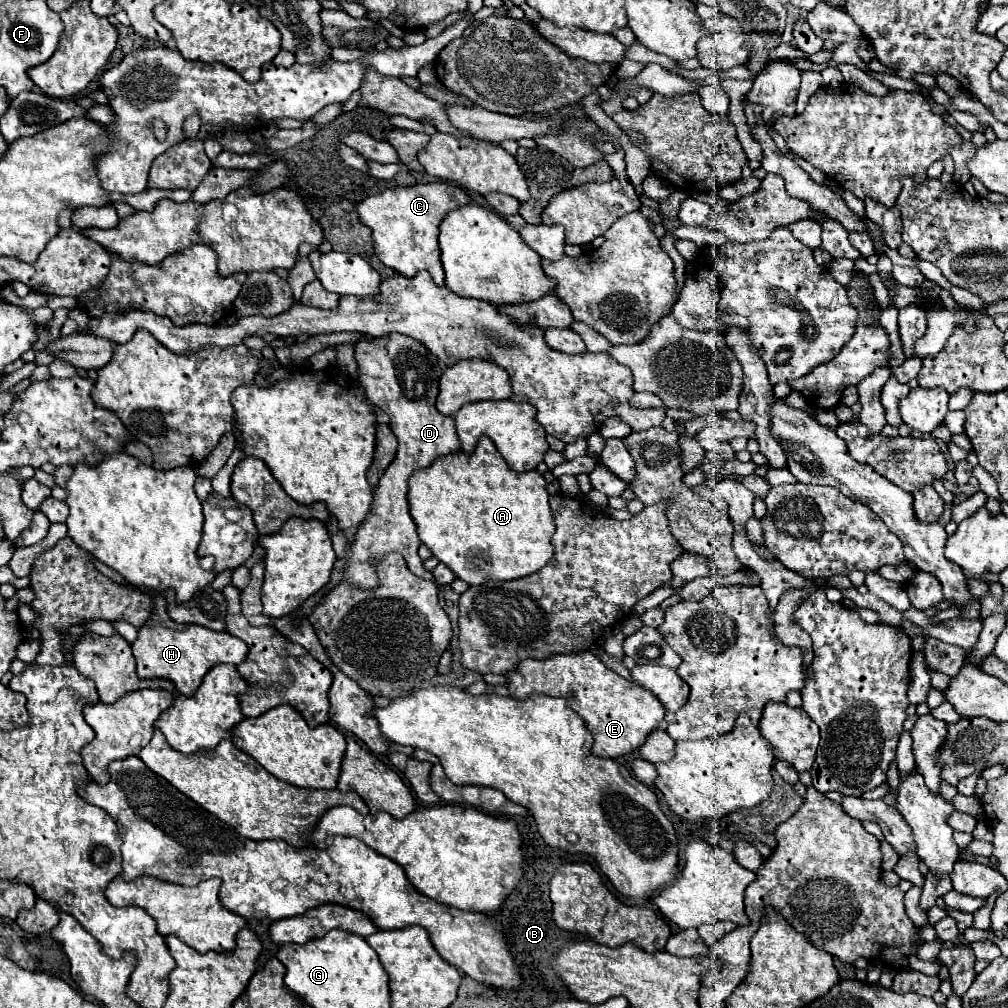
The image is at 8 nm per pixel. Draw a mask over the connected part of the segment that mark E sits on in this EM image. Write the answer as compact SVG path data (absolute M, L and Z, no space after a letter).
M578 652L572 656L552 656L546 660L524 660L516 670L506 674L508 690L514 698L524 700L532 694L546 696L568 696L572 694L570 706L576 710L588 730L594 736L592 754L604 758L618 758L640 748L650 732L664 726L664 704L646 688L622 678L604 666L604 662L592 652Z

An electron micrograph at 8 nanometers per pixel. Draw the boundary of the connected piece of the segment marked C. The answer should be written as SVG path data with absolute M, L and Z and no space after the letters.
M430 182L408 188L388 188L380 194L368 196L356 204L356 214L360 222L372 230L374 250L384 266L408 278L416 276L420 270L428 270L436 286L444 286L438 226L450 210L460 208L468 202L470 198L462 188L448 182Z

